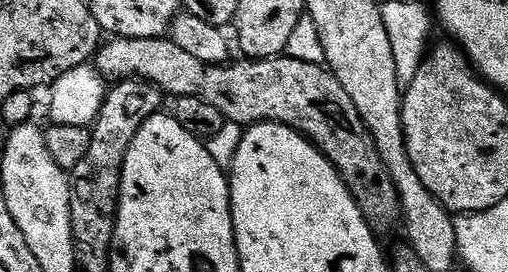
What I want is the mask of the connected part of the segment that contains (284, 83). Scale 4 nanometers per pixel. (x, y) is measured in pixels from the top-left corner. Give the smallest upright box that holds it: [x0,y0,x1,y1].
[96,37,402,237]

